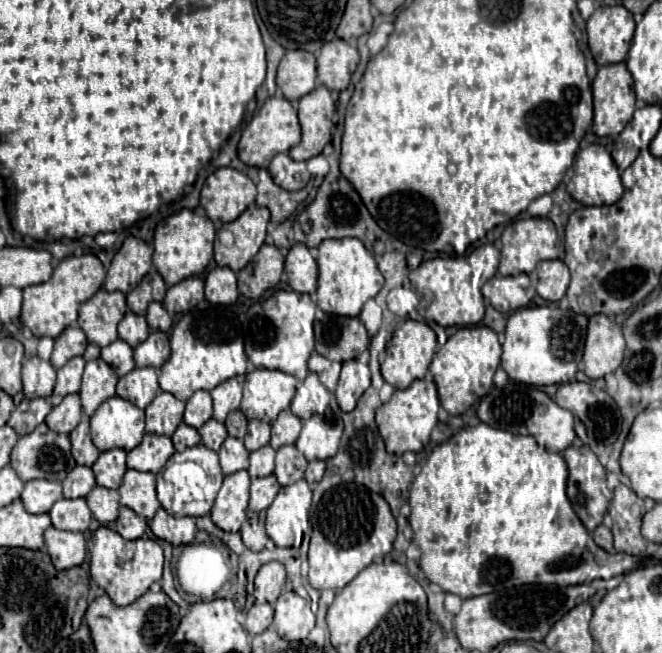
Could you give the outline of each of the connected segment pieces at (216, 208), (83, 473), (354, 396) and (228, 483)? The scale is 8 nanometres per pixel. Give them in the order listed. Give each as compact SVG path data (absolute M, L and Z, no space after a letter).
M232 167L216 169L204 183L200 193L200 205L208 219L222 227L240 217L248 205L256 199L256 185L246 173Z
M76 465L68 473L68 477L62 481L64 497L68 497L68 499L86 497L94 485L96 485L96 481L94 481L92 469L90 467L84 467L84 465Z
M352 359L342 363L340 381L336 387L336 401L342 411L352 411L360 395L370 387L370 369L366 363Z
M238 471L224 477L224 483L216 495L216 501L210 509L210 519L222 531L238 531L240 525L248 519L248 497L250 497L250 475Z

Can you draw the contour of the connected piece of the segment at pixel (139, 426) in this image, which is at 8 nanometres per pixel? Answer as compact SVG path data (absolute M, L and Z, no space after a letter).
M110 397L90 417L90 433L92 433L94 445L100 451L108 451L108 449L114 449L114 447L130 451L144 437L144 411L138 409L136 405L132 405L130 401L122 399L122 397Z

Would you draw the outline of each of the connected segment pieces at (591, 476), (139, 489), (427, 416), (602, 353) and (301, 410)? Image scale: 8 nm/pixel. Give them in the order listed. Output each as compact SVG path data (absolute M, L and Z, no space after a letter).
M572 445L564 451L562 457L568 463L568 485L566 485L568 499L576 511L576 515L584 523L584 527L592 533L602 523L602 517L608 511L608 505L612 501L612 491L606 487L606 469L600 465L598 457L588 447Z
M128 469L118 491L120 491L120 505L126 505L132 511L140 513L140 517L144 517L146 521L152 521L152 517L160 509L154 473Z
M432 377L418 379L406 389L396 389L390 401L386 401L376 411L376 425L386 443L386 451L392 455L402 455L406 451L414 451L414 453L422 451L428 445L430 433L438 423L438 417L436 417L438 409L440 409L440 401L438 401L438 391Z
M592 315L588 323L588 335L584 345L584 373L590 379L600 379L618 369L624 357L626 341L620 325L606 315Z
M308 373L308 377L298 383L290 409L294 415L298 415L304 421L314 413L324 413L328 407L328 401L330 401L328 389L320 383L316 373Z

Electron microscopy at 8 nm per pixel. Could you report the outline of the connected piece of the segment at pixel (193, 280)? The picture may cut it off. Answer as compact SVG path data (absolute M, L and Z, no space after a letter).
M188 277L168 289L162 305L164 309L168 309L168 313L176 315L188 311L202 299L204 299L204 281L200 277Z

